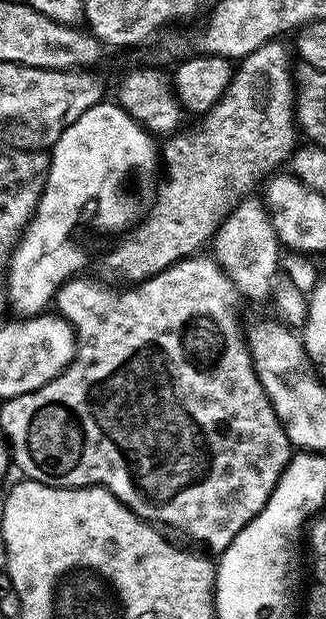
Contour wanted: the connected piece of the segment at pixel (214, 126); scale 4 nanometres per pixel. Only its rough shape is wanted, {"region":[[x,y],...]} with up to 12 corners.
{"region":[[292,51],[238,63],[103,268],[143,282],[210,243],[239,178],[297,149]]}

